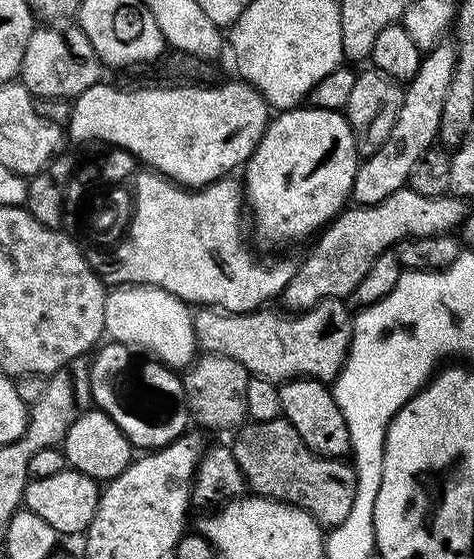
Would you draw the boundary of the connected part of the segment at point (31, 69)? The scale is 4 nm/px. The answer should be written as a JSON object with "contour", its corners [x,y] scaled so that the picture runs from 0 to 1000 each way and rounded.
{"contour":[[[84,43],[70,52],[55,79],[55,100],[46,100],[40,145],[68,166],[70,175],[141,175],[158,179],[181,157],[213,145],[211,102],[198,93],[198,79],[160,43]]]}

